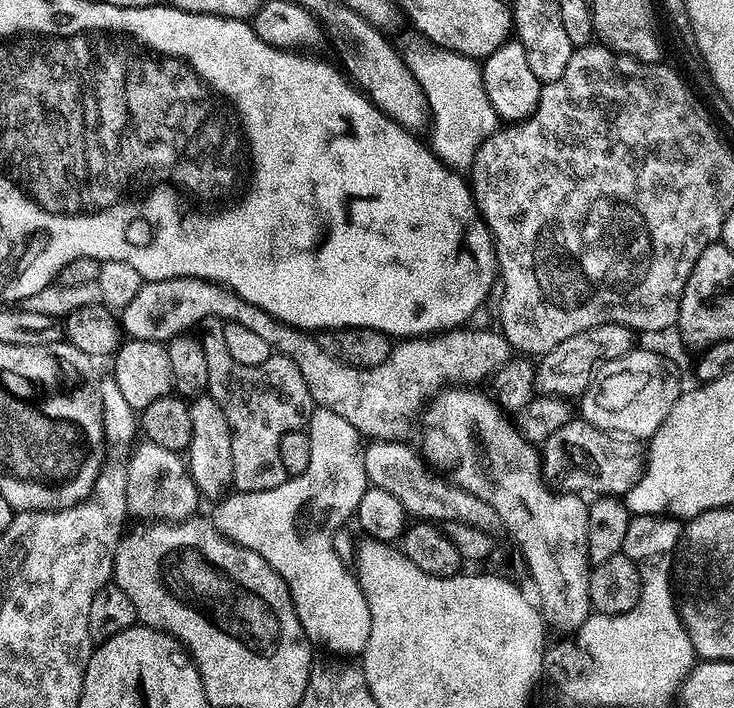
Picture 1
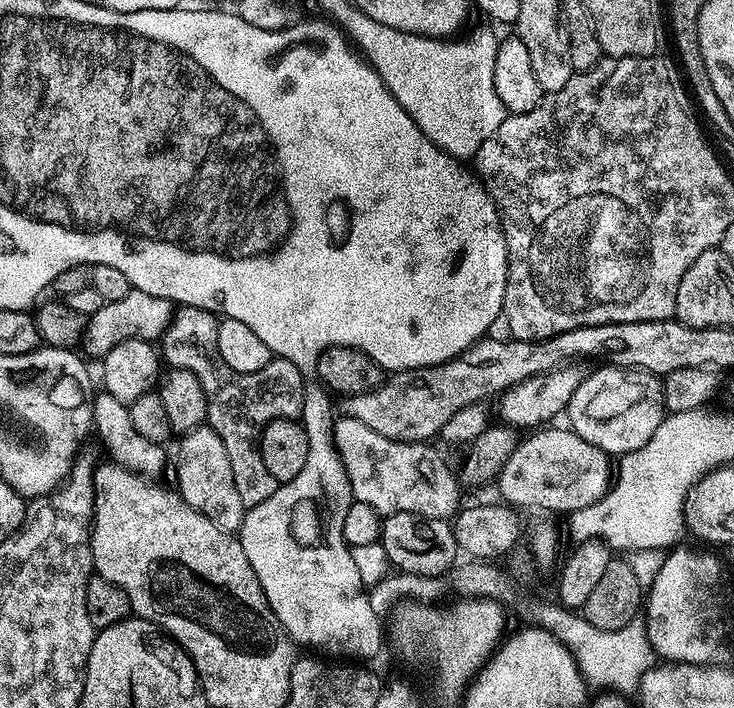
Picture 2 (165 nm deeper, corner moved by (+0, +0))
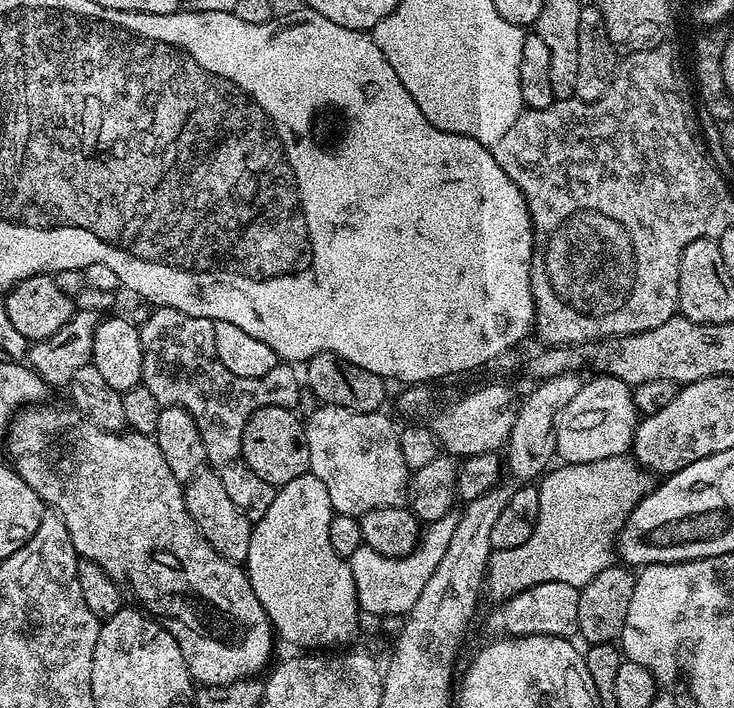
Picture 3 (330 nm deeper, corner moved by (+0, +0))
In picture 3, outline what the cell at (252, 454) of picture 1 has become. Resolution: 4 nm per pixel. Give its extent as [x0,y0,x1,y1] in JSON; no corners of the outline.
[139,308,302,522]

